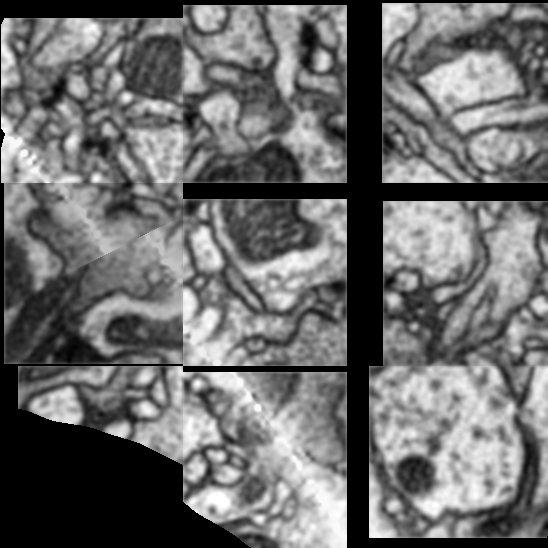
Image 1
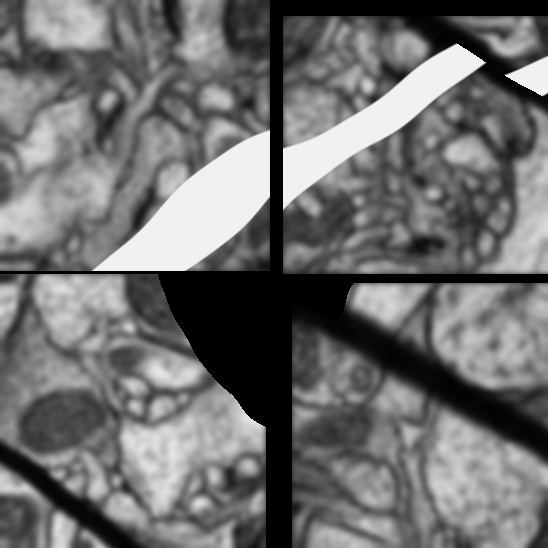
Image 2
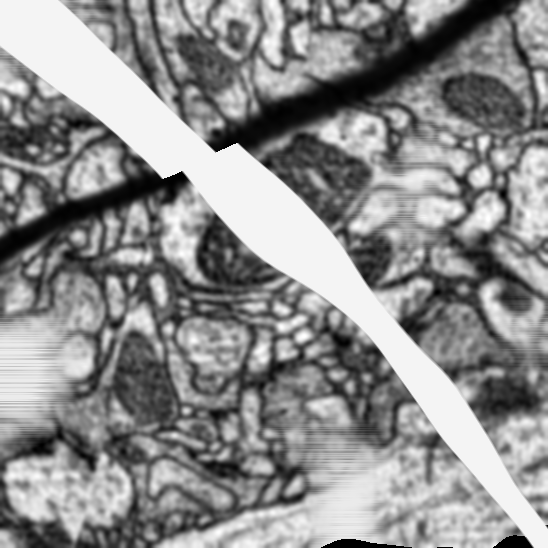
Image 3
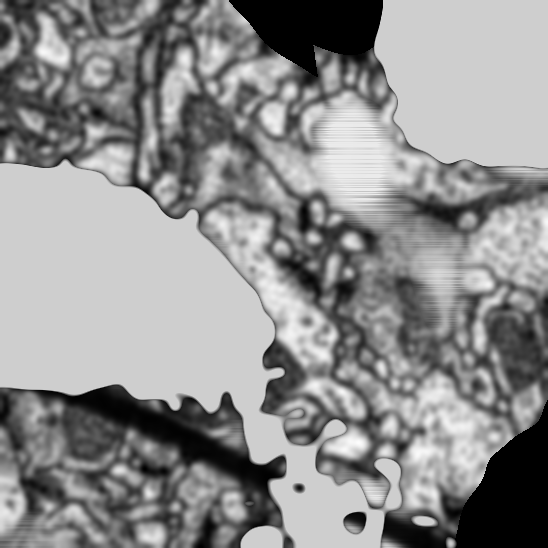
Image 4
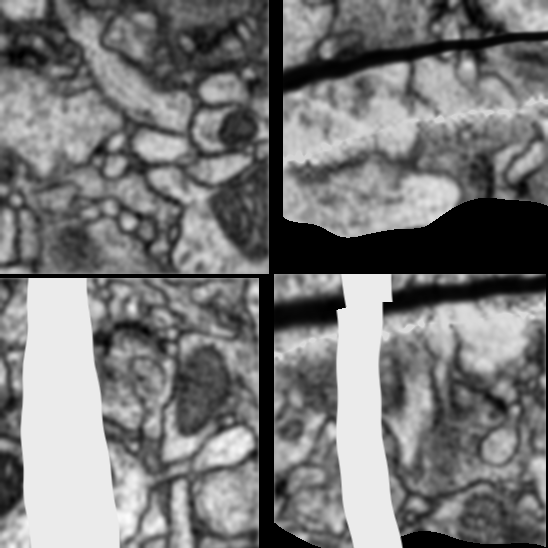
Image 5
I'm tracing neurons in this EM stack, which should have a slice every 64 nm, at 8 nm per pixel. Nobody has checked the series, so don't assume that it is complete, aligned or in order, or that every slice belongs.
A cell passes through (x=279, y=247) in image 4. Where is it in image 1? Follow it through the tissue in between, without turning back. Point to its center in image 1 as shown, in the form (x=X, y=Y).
(x=407, y=282)

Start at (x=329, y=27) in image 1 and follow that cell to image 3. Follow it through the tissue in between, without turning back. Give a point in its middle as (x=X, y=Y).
(x=35, y=268)

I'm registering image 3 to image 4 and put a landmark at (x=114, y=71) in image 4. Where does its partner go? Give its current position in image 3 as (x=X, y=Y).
(x=112, y=34)

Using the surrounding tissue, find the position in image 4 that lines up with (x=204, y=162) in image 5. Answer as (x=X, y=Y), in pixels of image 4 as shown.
(x=307, y=423)

